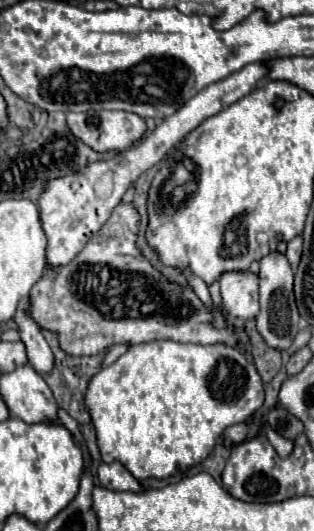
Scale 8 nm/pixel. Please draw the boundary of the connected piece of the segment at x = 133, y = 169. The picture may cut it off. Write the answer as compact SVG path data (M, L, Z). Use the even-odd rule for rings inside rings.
M262 62L244 66L236 74L230 74L228 78L200 90L200 94L190 98L180 110L176 110L176 114L172 114L170 118L164 118L164 122L152 134L148 134L136 148L120 152L112 160L88 164L78 174L70 174L70 176L48 182L44 194L38 200L40 222L48 238L46 264L52 268L58 268L68 264L72 258L76 258L76 254L80 254L80 250L84 250L88 240L102 228L102 224L108 220L108 216L112 214L112 210L116 208L124 192L142 172L158 164L166 156L166 152L174 144L178 144L182 138L186 138L202 120L218 114L220 110L228 108L230 104L250 94L250 90L258 86L258 82L266 76L266 72L268 70Z

